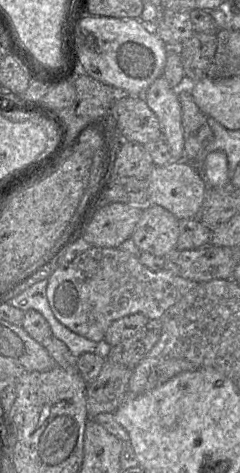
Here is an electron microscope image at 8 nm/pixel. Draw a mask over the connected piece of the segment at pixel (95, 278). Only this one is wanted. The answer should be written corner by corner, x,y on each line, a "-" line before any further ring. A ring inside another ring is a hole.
91,247
75,257
66,267
60,267
56,269
55,272
49,277
47,284
47,299
51,311
61,324
76,334
98,343
104,339
107,329
114,321
131,314
142,314
149,320
158,320
168,308
177,303
184,295
186,295
190,290
194,289
198,284
199,283
195,281
174,275
173,273
164,269
160,271
151,271
142,265
137,257
119,248

